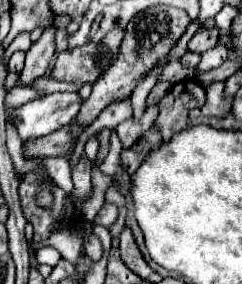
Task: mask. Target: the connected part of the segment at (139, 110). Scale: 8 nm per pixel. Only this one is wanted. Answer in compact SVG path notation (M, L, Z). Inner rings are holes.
M152 69L152 71L146 75L146 79L144 79L142 83L138 83L136 89L134 89L132 95L130 95L130 99L132 99L132 109L134 109L134 117L136 117L136 119L140 119L140 117L146 113L146 97L148 97L148 93L150 93L152 87L154 87L156 77L158 77L158 71Z

